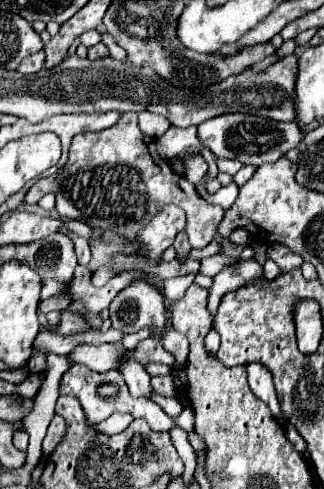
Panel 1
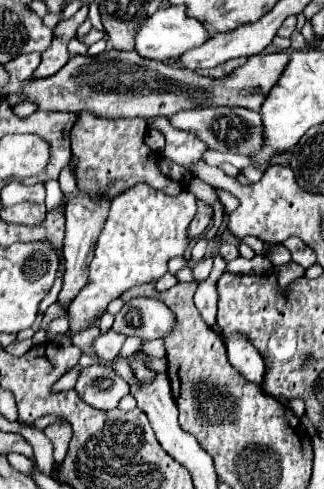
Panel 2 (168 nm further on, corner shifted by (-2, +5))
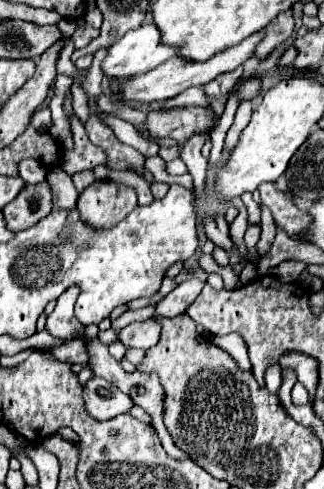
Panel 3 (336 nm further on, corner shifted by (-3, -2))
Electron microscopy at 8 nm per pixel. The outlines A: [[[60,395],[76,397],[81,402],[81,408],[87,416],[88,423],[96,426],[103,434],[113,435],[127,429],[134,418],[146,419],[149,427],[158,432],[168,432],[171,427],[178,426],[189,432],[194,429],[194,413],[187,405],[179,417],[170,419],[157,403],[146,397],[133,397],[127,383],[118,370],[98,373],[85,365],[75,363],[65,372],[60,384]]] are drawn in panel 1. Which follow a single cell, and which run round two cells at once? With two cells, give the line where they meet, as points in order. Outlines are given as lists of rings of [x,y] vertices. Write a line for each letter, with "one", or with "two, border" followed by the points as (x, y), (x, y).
A: two, border (133, 418), (128, 412), (115, 411), (97, 426)

